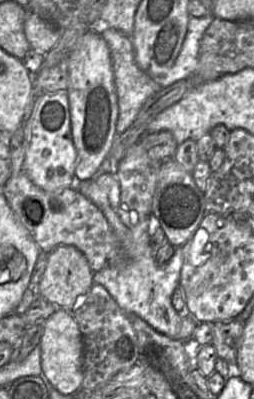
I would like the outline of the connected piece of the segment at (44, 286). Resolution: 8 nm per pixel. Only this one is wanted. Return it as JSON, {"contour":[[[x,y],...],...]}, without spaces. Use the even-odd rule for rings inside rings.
{"contour":[[[58,245],[48,254],[47,260],[45,271],[35,287],[36,293],[56,307],[72,312],[82,298],[90,291],[94,283],[94,272],[86,256],[72,245]]]}

